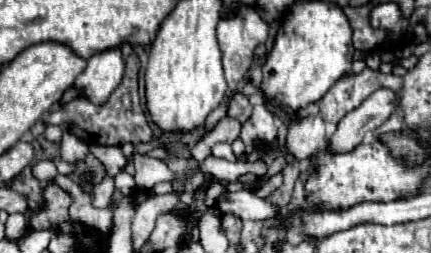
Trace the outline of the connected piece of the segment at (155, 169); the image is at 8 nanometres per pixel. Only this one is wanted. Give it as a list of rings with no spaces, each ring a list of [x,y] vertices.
[[[131,154],[127,158],[135,164],[135,182],[143,190],[151,190],[157,182],[173,180],[173,172],[167,168],[165,162],[145,156],[145,154]]]

